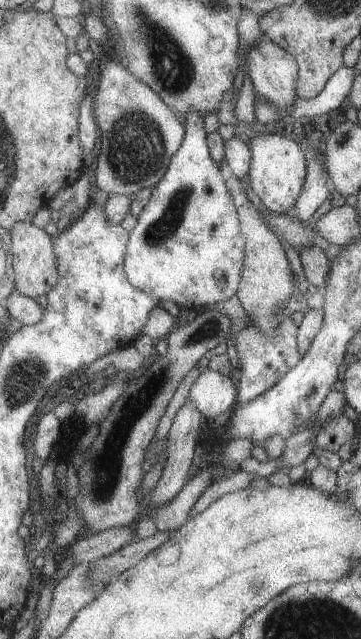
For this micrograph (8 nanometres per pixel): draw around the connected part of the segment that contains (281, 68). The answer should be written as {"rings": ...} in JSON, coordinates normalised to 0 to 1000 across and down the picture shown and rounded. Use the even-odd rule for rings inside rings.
{"rings":[[[729,53],[729,59],[717,59],[695,78],[690,78],[690,97],[684,97],[684,106],[690,106],[690,119],[701,125],[704,138],[715,147],[734,150],[748,156],[748,161],[767,169],[795,169],[806,163],[817,163],[817,152],[823,147],[823,131],[828,128],[828,100],[812,85],[801,85],[784,72],[762,69],[756,63]]]}

